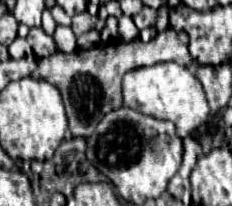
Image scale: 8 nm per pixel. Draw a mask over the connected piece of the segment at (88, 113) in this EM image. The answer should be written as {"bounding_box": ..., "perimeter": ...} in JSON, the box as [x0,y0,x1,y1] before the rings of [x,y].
{"bounding_box":[31,28,193,138],"perimeter":[[[167,28],[165,32],[159,32],[153,40],[143,42],[135,38],[133,42],[117,42],[117,44],[103,44],[91,50],[75,50],[71,54],[55,52],[53,56],[41,58],[37,70],[31,74],[33,78],[43,78],[57,86],[57,90],[63,96],[63,104],[67,110],[69,130],[73,136],[87,138],[97,128],[97,122],[109,112],[117,110],[123,104],[121,98],[121,78],[127,70],[151,66],[157,62],[177,62],[181,66],[191,68],[193,58],[187,50],[187,46],[177,38],[177,32],[173,28]]]}

